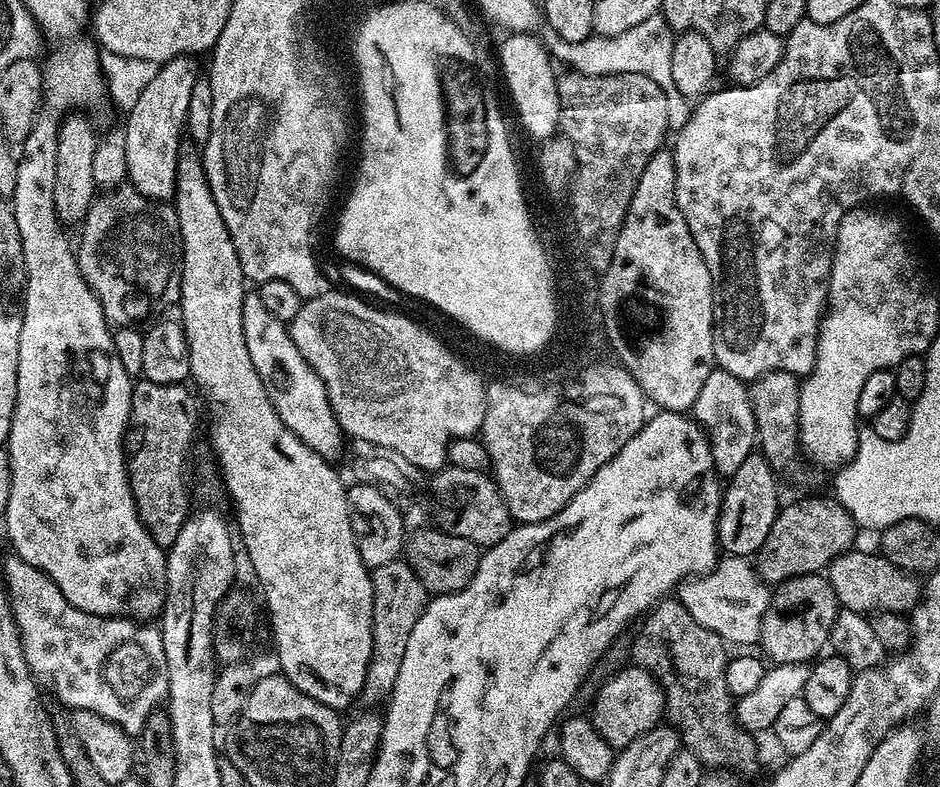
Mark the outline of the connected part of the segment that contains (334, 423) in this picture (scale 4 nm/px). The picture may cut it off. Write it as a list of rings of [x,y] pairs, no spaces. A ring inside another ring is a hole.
[[[252,290],[245,295],[242,302],[242,330],[246,350],[250,350],[250,362],[254,362],[254,370],[282,422],[286,422],[288,429],[298,434],[298,438],[302,438],[310,450],[326,461],[336,462],[340,456],[340,443],[346,439],[346,433],[340,427],[336,411],[330,406],[326,386],[306,358],[302,358],[298,346],[294,346],[289,325],[270,314],[270,309],[262,303],[259,291]]]

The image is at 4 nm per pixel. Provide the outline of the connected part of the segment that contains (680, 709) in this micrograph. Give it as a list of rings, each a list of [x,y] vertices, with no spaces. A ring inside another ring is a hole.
[[[676,598],[659,601],[643,620],[644,625],[632,640],[633,661],[635,667],[650,672],[664,689],[666,720],[676,729],[681,745],[709,769],[754,771],[757,737],[740,727],[734,715],[734,697],[726,686],[729,645],[714,630],[694,622],[690,610]]]

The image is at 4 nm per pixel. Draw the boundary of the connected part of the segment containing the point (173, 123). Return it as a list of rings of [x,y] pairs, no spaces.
[[[180,55],[159,65],[157,74],[142,90],[138,102],[134,103],[134,108],[126,112],[128,121],[123,121],[122,124],[126,138],[127,183],[151,200],[168,202],[176,195],[176,171],[182,151],[180,136],[182,140],[186,132],[186,106],[190,106],[190,90],[194,90],[194,82],[202,76],[202,68],[195,62],[191,55]]]

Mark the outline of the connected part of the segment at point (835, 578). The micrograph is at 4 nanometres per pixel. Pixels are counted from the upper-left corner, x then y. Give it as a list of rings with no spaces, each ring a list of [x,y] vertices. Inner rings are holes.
[[[849,550],[835,556],[826,569],[830,586],[834,586],[836,603],[841,609],[863,614],[878,612],[911,613],[920,601],[922,584],[911,572],[903,572],[882,554]]]

